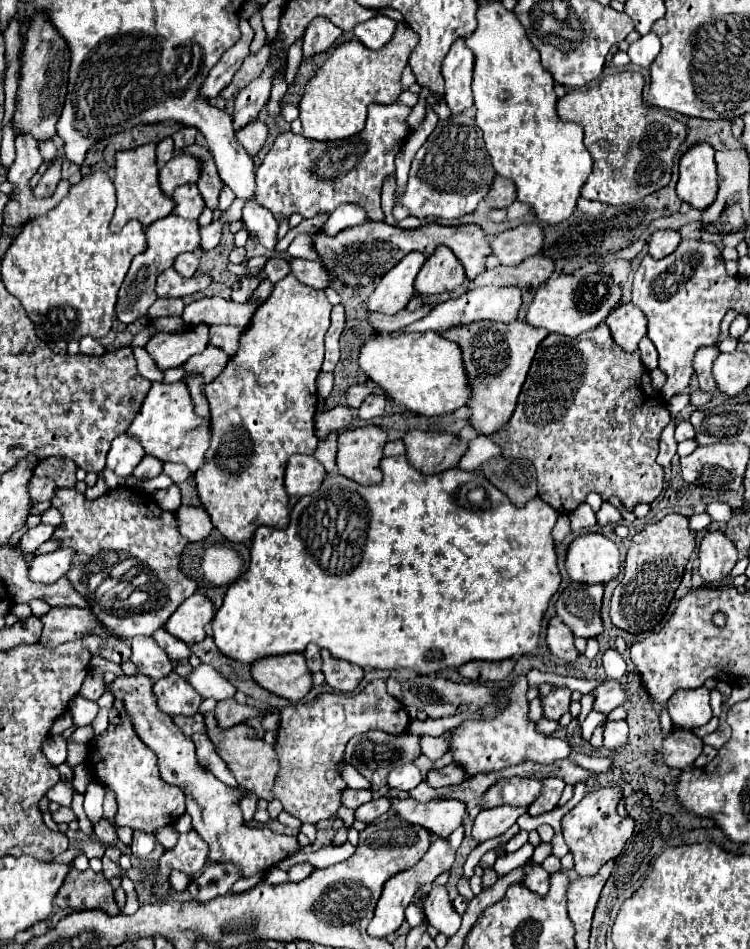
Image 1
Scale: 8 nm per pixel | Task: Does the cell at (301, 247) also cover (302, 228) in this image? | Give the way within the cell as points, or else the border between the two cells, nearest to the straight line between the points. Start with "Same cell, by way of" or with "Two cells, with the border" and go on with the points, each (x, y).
Two cells, with the border (285, 255), (285, 252), (289, 248), (289, 245), (299, 235), (312, 234)

